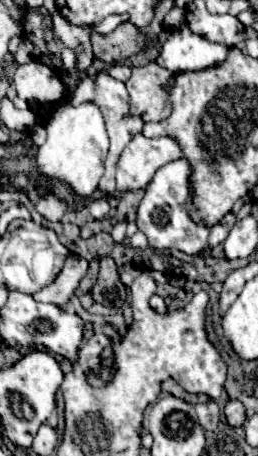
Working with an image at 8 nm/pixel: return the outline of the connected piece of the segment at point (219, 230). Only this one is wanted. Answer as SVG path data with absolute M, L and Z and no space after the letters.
M227 213L227 215L211 229L211 235L209 235L209 251L211 251L215 245L219 245L219 243L225 241L225 237L227 237L229 229L235 225L235 221L237 221L237 217L235 217L233 213Z

